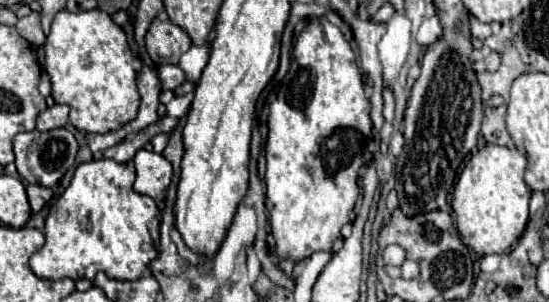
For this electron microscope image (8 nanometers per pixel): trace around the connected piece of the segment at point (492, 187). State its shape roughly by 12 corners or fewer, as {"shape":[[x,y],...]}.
{"shape":[[487,144],[453,190],[461,240],[507,252],[529,218],[525,156]]}

